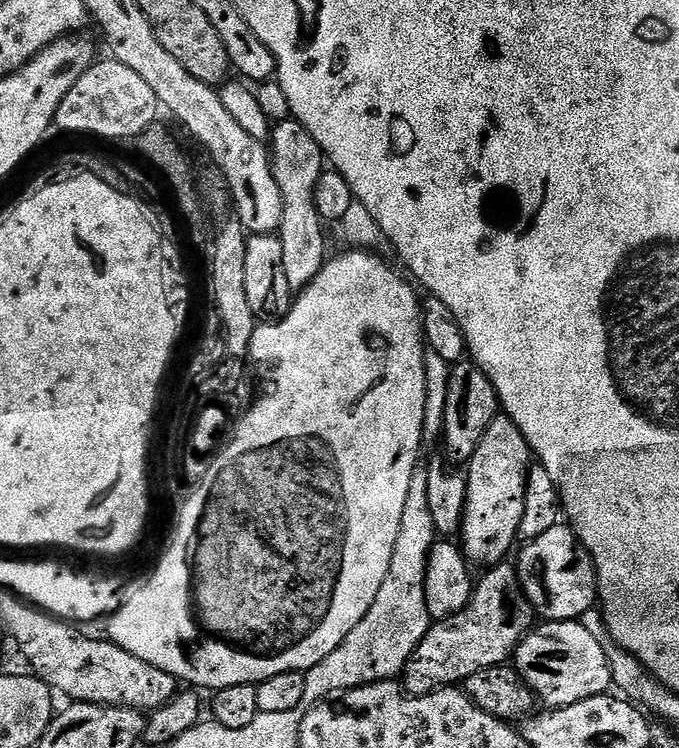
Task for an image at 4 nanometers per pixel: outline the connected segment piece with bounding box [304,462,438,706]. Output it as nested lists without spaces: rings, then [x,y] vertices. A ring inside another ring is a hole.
[[[417,463],[410,478],[406,506],[402,506],[402,526],[398,526],[398,542],[394,542],[394,554],[390,558],[386,582],[382,582],[382,590],[378,590],[378,598],[374,598],[362,622],[358,622],[358,626],[346,634],[346,638],[330,655],[304,673],[305,705],[319,704],[337,694],[349,692],[358,686],[376,684],[379,680],[396,680],[403,673],[418,642],[422,642],[428,633],[430,617],[426,610],[426,562],[438,533],[434,517],[430,514],[427,481],[428,464]]]

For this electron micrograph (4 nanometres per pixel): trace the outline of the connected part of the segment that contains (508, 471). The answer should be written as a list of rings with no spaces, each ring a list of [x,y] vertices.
[[[496,415],[466,464],[466,506],[458,536],[473,565],[491,566],[509,559],[508,551],[520,534],[528,470],[533,463],[534,453],[522,430],[508,416]]]

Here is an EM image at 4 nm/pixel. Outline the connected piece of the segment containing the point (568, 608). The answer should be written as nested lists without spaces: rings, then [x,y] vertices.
[[[567,523],[556,524],[554,530],[546,530],[542,538],[527,541],[523,547],[518,563],[520,584],[528,595],[533,613],[541,621],[579,620],[586,610],[597,607],[598,585],[592,555]]]

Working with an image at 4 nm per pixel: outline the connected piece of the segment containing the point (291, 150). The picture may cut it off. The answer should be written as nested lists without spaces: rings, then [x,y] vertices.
[[[294,118],[281,120],[270,132],[270,155],[274,182],[282,190],[282,222],[279,238],[282,242],[282,266],[286,269],[286,282],[293,290],[303,290],[322,271],[326,263],[324,256],[325,225],[314,206],[314,186],[320,173],[325,171],[326,157],[318,142]]]

